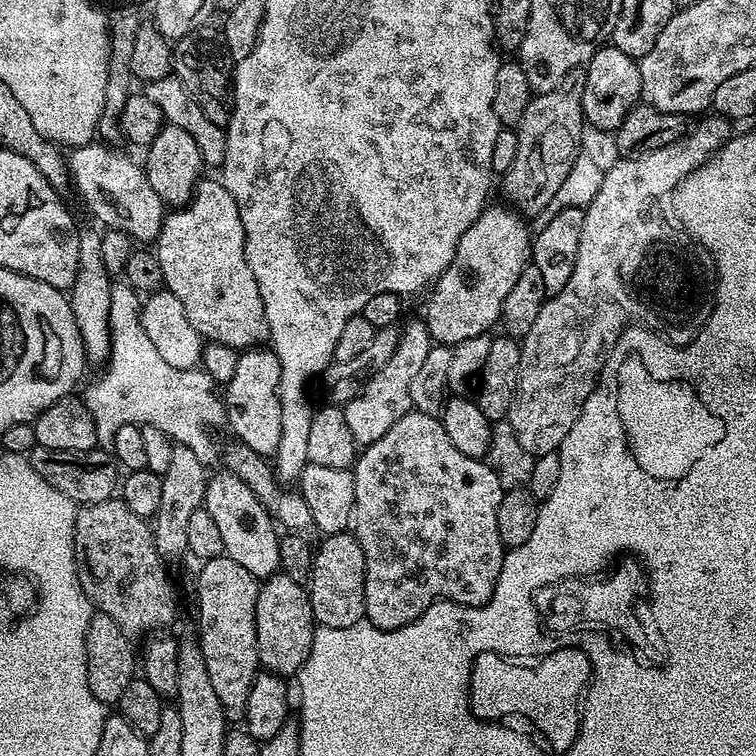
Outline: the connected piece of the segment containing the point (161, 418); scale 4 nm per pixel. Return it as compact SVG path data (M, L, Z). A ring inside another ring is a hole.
M126 282L113 283L110 290L110 354L107 364L99 369L100 377L82 392L84 405L90 410L90 418L94 418L94 430L96 431L96 443L101 449L111 449L114 442L114 434L118 434L121 426L127 424L159 424L168 426L173 420L176 424L193 424L196 429L192 432L190 447L194 454L201 458L209 458L216 452L216 444L206 429L200 428L208 424L218 412L218 388L207 372L199 367L175 368L170 362L162 359L162 354L150 343L150 337L146 330L142 330L142 318L140 317L141 293L135 292Z

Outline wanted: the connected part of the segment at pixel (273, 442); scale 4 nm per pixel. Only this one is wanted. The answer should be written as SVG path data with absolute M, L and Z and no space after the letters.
M257 346L239 353L234 378L222 388L222 408L228 411L228 424L236 435L233 437L265 458L275 457L278 438L282 438L281 378L282 366L275 352L271 347Z

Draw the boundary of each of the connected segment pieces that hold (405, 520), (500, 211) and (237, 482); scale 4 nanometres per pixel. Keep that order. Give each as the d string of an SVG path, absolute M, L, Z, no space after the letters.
M415 410L408 412L378 442L367 445L357 455L352 468L354 478L354 535L357 542L362 546L366 558L366 574L364 575L364 614L367 623L378 626L383 632L386 630L398 630L410 622L414 622L421 614L436 603L438 600L453 600L456 604L465 604L467 608L476 608L494 594L494 586L498 582L498 574L502 570L504 553L506 551L502 538L498 534L498 506L502 502L506 489L500 485L498 474L494 474L491 464L483 459L475 460L462 450L457 450L454 442L446 438L446 430L443 423L436 416L422 414Z
M503 203L494 204L485 207L480 217L468 227L466 234L462 234L450 266L446 266L444 273L436 279L427 293L428 305L424 308L422 319L437 344L455 346L458 342L466 342L466 338L491 333L495 324L497 327L500 311L510 295L510 290L514 290L514 282L518 282L522 270L529 267L532 241L530 231L524 225L527 224L525 217Z
M227 470L219 471L213 471L209 475L202 507L208 511L210 518L214 518L218 531L222 534L224 555L238 562L238 566L250 570L256 581L263 582L280 572L278 546L282 540L281 537L276 537L277 525L272 519L272 513L256 497L254 490L250 490L250 486L238 478L238 474Z

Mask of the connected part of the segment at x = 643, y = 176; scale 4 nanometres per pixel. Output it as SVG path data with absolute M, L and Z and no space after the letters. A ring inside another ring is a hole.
M708 114L700 119L704 118L693 128L691 125L684 136L678 138L678 142L670 142L670 146L617 160L613 168L605 171L602 186L598 186L598 194L594 194L594 198L584 208L582 238L578 241L578 258L574 258L574 274L570 274L566 286L562 286L560 292L551 293L538 310L534 326L530 326L522 338L520 366L514 373L512 401L506 419L510 426L514 426L518 442L522 442L523 448L530 450L532 456L557 451L566 434L570 434L574 422L578 422L586 398L590 398L596 387L596 377L600 375L609 350L615 346L616 339L626 327L624 284L620 284L620 276L616 276L616 260L608 256L608 252L612 252L612 244L616 244L616 236L620 236L620 228L624 228L624 224L628 224L628 220L632 220L632 216L636 216L636 212L640 212L640 208L644 208L652 196L671 197L677 186L694 170L701 168L733 135L733 125L724 117Z

